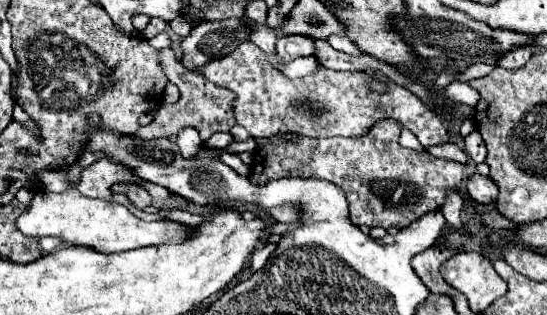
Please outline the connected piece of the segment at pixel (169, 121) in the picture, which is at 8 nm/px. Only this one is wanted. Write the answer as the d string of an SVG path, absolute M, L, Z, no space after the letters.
M161 49L159 61L161 61L161 69L165 71L167 79L171 83L175 83L177 89L181 91L181 99L175 105L159 105L153 111L153 121L145 127L139 127L139 131L135 135L143 137L143 139L153 139L153 137L177 135L177 131L183 127L195 127L201 133L201 139L207 141L213 133L229 132L229 129L235 125L233 105L231 105L233 93L229 89L221 89L221 87L217 89L217 85L213 85L199 73L189 73L189 69L185 69L185 65L181 65L181 59L177 59L173 49Z

